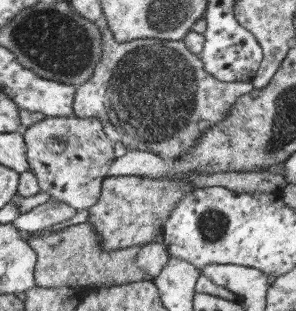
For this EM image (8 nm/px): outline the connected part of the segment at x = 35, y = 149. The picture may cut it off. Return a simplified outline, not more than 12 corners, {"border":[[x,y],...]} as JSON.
{"border":[[93,117],[22,129],[39,189],[75,209],[115,161]]}

